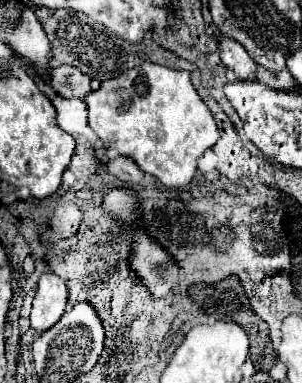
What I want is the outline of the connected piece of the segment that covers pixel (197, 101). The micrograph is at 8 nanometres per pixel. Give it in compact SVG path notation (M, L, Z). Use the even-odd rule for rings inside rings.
M144 62L142 66L136 66L116 78L102 82L96 92L90 92L84 98L84 102L88 106L88 126L102 140L104 148L132 158L142 172L156 176L166 188L188 186L196 172L196 160L220 138L210 110L192 86L190 74L186 70L172 70L166 66Z

